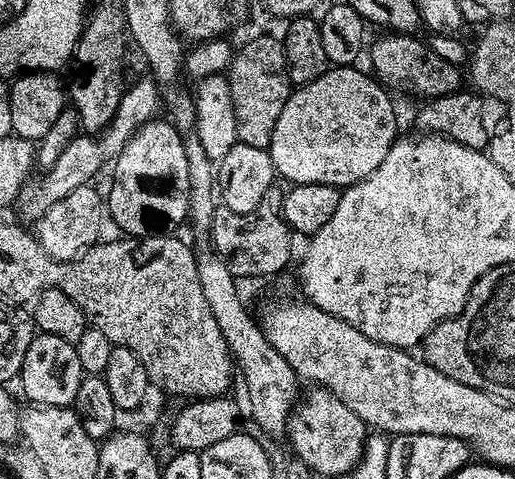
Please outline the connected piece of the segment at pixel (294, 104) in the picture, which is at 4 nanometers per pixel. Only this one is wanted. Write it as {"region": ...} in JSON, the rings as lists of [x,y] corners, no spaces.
{"region":[[[332,66],[314,82],[299,85],[288,95],[282,115],[274,126],[274,138],[270,138],[268,153],[281,181],[293,184],[329,184],[345,189],[350,184],[362,182],[374,170],[378,170],[382,158],[390,154],[390,146],[396,143],[396,108],[388,97],[389,89],[367,71],[359,72],[356,66]]]}

